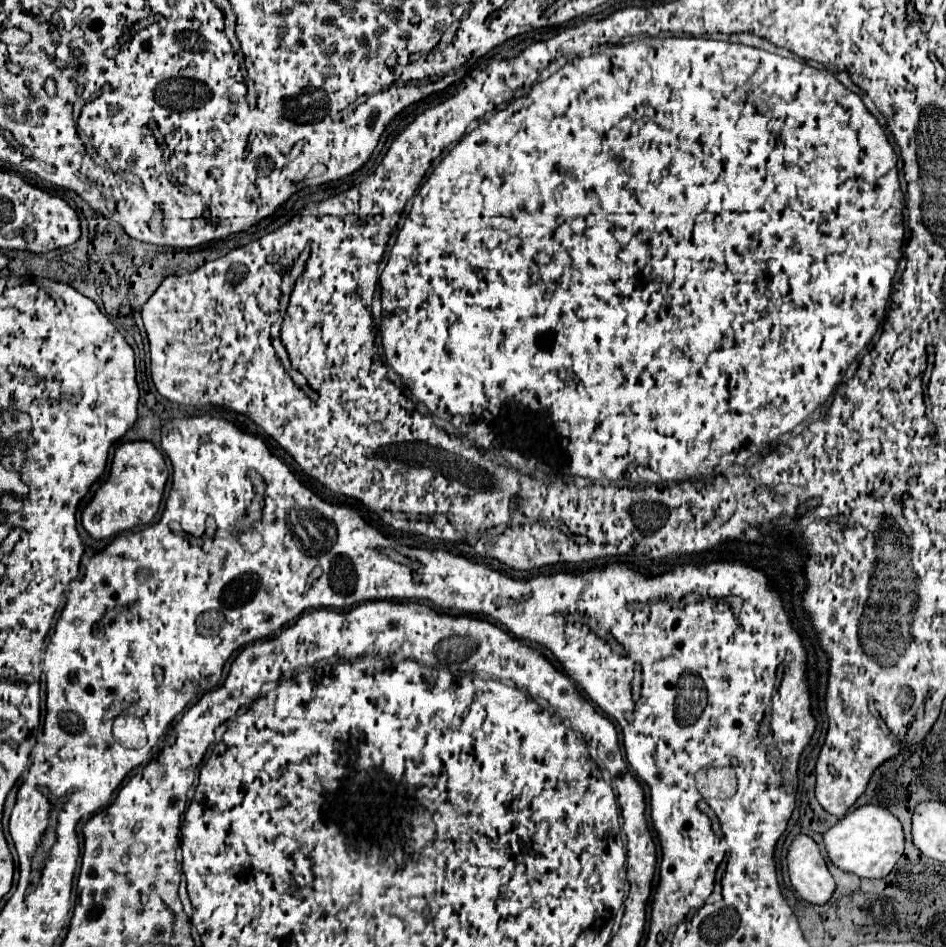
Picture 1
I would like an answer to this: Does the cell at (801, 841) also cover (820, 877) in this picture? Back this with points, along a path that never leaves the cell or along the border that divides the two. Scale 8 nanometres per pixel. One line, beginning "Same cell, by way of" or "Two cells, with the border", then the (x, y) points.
Same cell, by way of (804, 859)

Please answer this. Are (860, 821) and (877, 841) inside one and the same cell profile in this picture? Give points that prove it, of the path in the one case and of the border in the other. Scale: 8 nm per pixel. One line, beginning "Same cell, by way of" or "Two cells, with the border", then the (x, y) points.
Same cell, by way of (874, 827)

